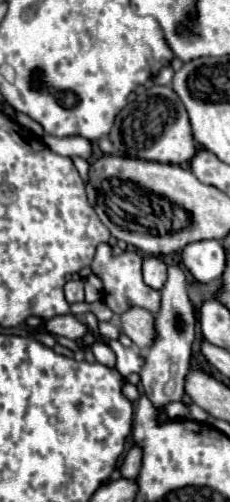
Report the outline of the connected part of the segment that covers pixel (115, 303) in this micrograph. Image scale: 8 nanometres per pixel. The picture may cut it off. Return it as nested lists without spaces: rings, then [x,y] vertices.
[[[101,244],[97,248],[97,254],[91,262],[91,270],[95,276],[101,278],[103,282],[103,300],[105,304],[115,312],[115,314],[123,314],[129,308],[141,306],[153,314],[159,312],[159,302],[161,302],[161,290],[153,290],[143,282],[141,276],[141,256],[133,250],[125,250],[119,256],[113,256],[113,250],[109,244]]]

